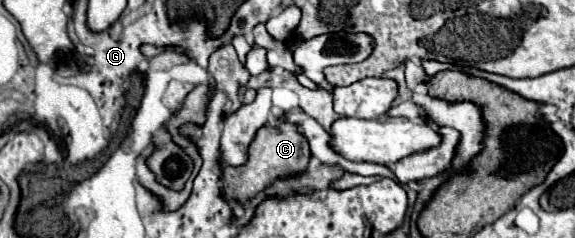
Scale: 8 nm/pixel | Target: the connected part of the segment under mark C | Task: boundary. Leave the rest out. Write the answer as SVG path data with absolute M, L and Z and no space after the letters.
M281 120L277 128L271 128L269 124L261 126L249 146L249 158L243 166L225 166L223 176L221 176L221 190L227 200L237 200L245 202L253 198L257 192L261 192L265 186L269 186L275 178L285 176L285 174L295 174L303 172L309 164L311 152L309 152L309 142L307 138L299 132L297 124L291 124L287 120Z

